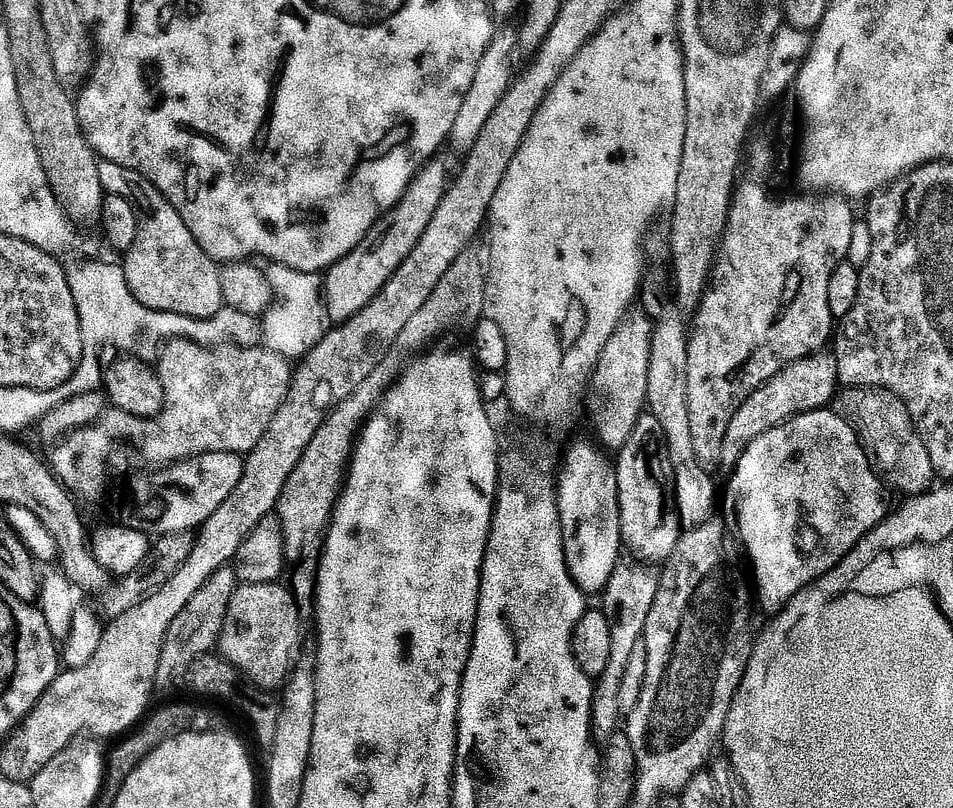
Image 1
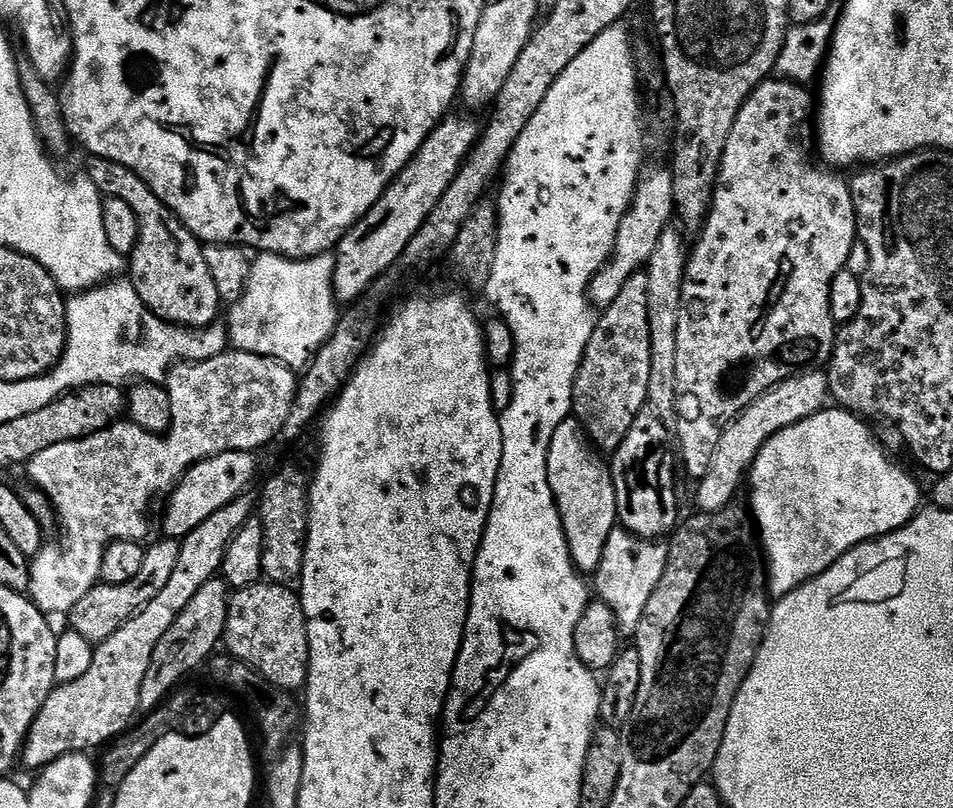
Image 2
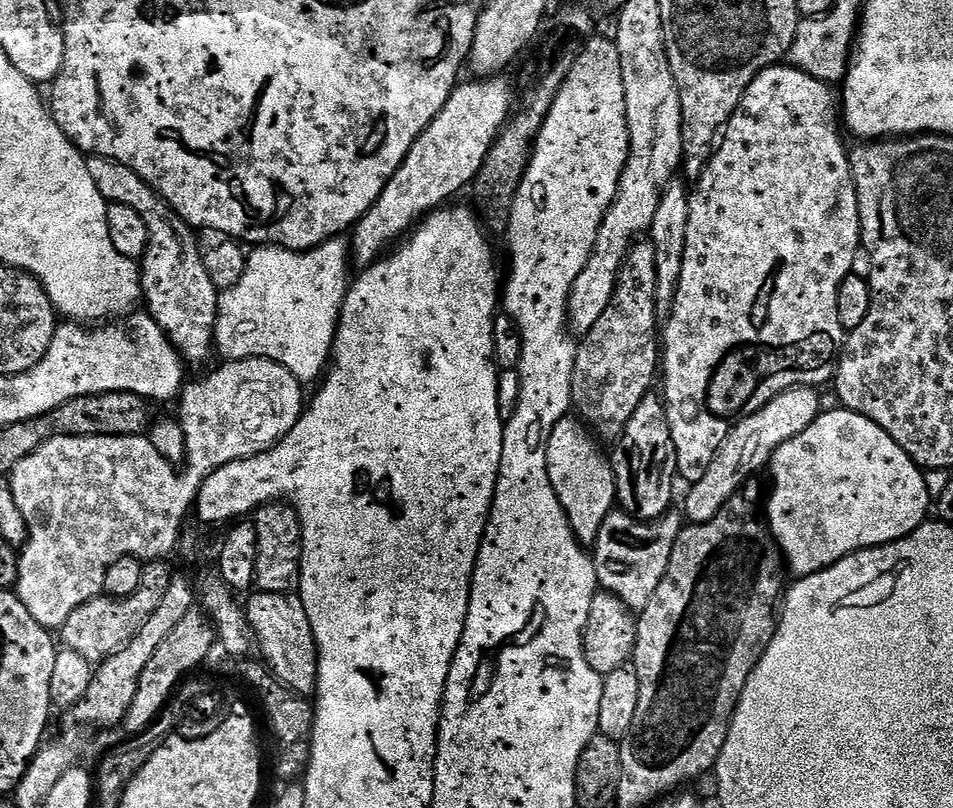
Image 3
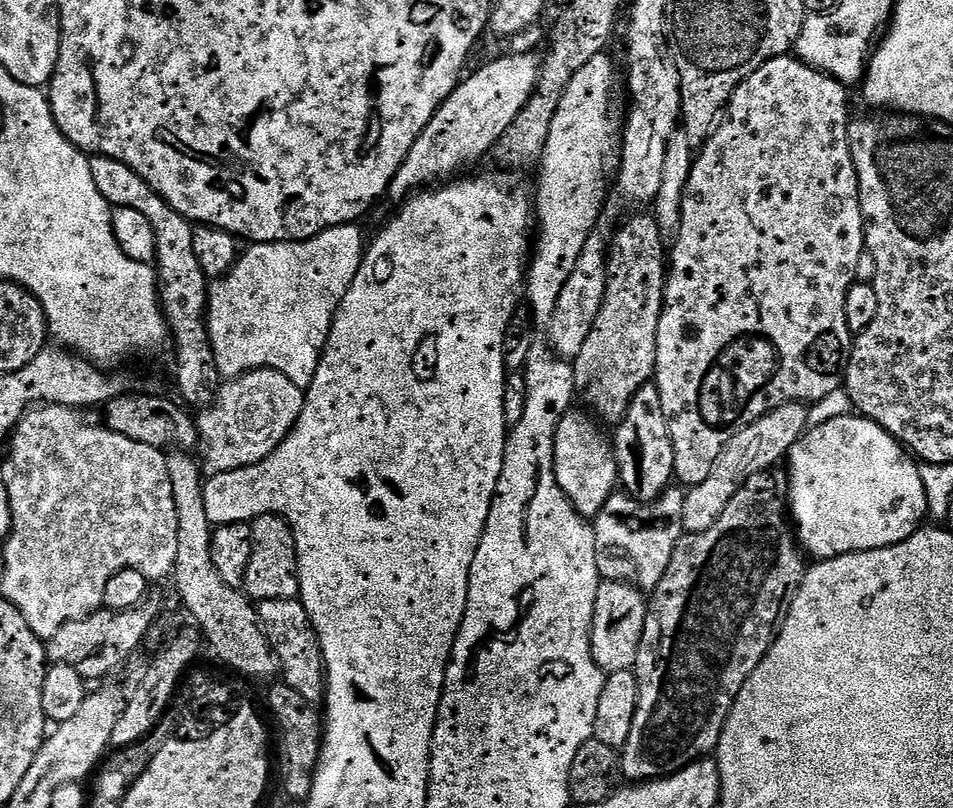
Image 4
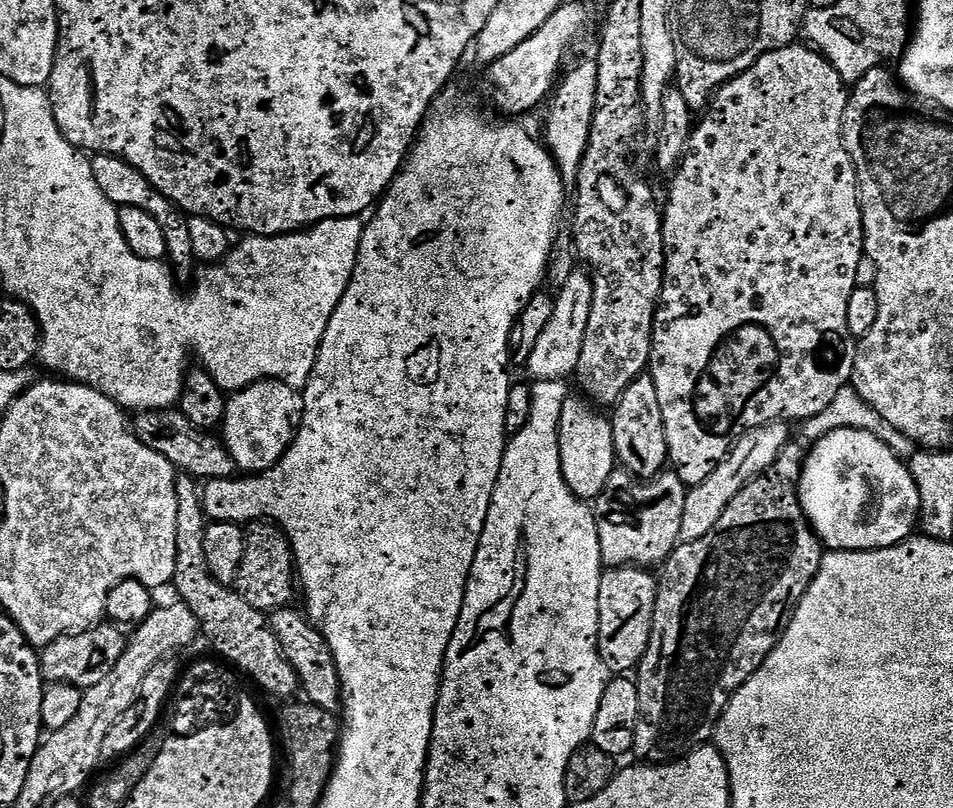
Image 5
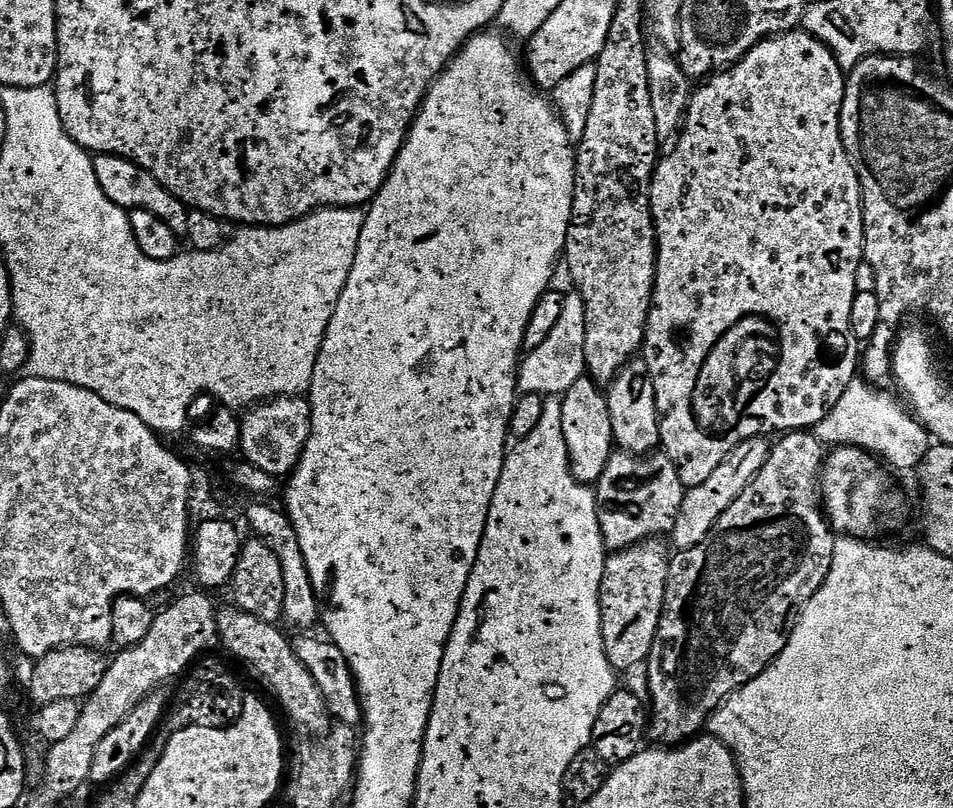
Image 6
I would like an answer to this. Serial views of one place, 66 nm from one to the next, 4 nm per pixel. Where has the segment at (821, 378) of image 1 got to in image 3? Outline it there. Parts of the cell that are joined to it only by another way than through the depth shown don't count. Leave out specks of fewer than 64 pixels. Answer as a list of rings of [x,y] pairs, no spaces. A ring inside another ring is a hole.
[[[797,386],[777,391],[780,393],[769,404],[762,405],[757,412],[749,411],[743,418],[735,421],[732,431],[722,442],[714,462],[710,462],[710,470],[702,474],[697,484],[691,485],[688,516],[686,512],[689,523],[701,524],[718,515],[724,503],[731,496],[737,495],[739,488],[736,487],[748,476],[754,475],[763,464],[765,467],[769,463],[779,444],[789,440],[816,420],[822,410],[821,397],[814,389],[804,387]]]

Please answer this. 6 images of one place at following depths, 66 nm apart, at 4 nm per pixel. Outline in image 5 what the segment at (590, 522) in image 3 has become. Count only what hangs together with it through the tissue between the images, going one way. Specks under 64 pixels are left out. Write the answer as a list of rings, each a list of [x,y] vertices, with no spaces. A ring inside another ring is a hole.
[[[570,398],[562,406],[562,418],[558,430],[560,469],[571,492],[582,501],[592,502],[609,487],[613,479],[612,471],[617,471],[618,461],[609,417],[599,416],[595,412],[597,409],[587,399],[579,399]]]

